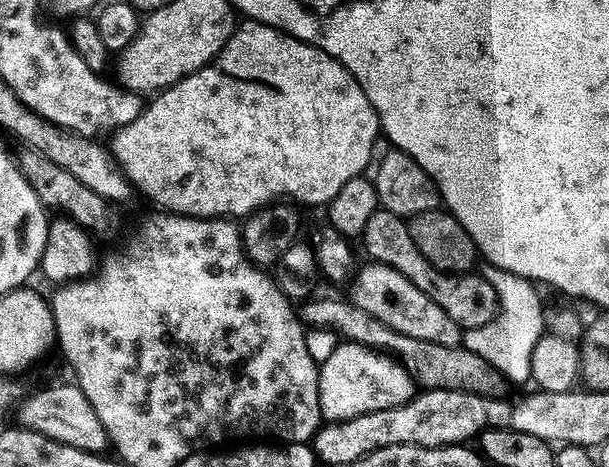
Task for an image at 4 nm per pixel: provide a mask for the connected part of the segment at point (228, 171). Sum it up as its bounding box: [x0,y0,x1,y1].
[110,21,382,219]

